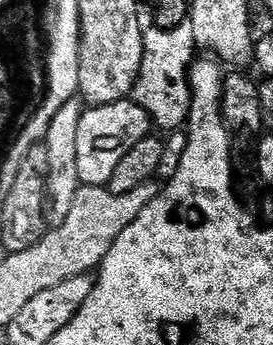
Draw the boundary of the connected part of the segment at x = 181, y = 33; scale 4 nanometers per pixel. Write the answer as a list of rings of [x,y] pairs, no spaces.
[[[187,20],[178,27],[159,28],[152,26],[143,33],[145,53],[142,55],[141,74],[132,98],[136,104],[151,116],[151,119],[166,130],[174,130],[190,117],[193,102],[190,69],[194,52],[198,50],[195,42],[195,31]]]

